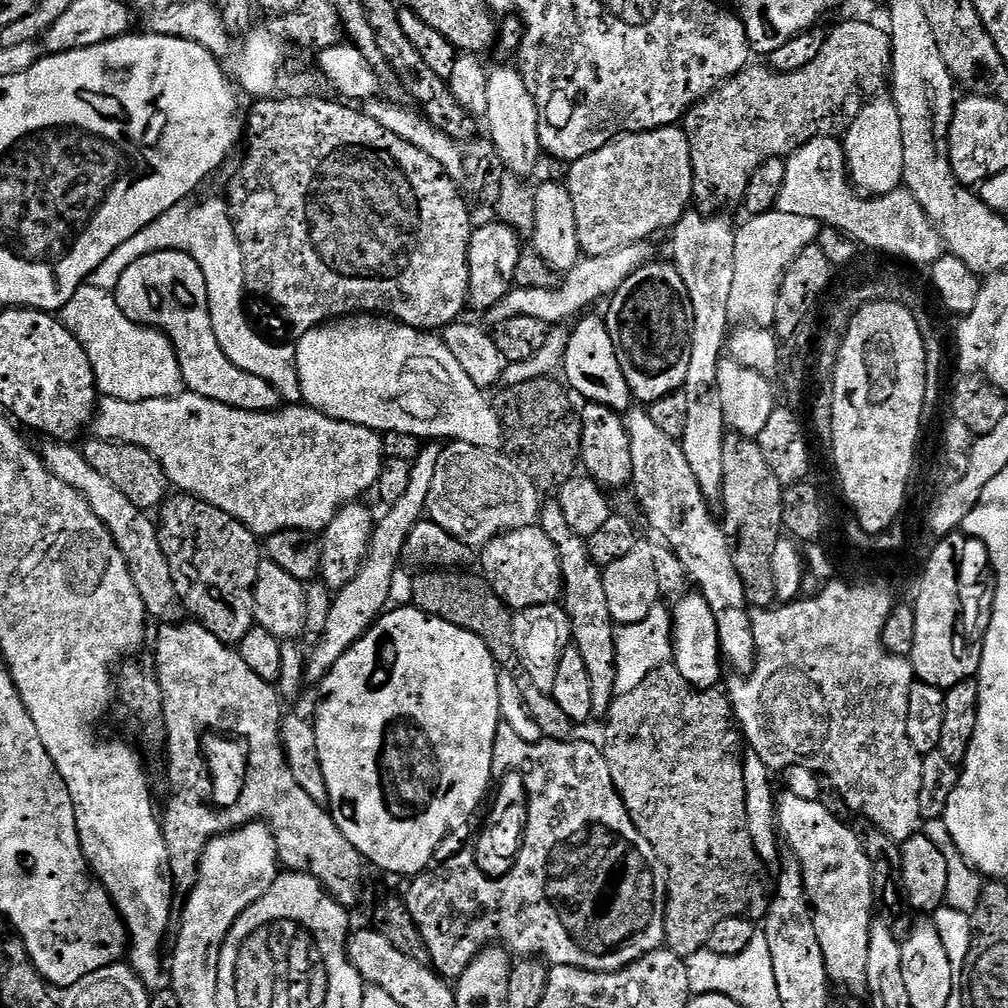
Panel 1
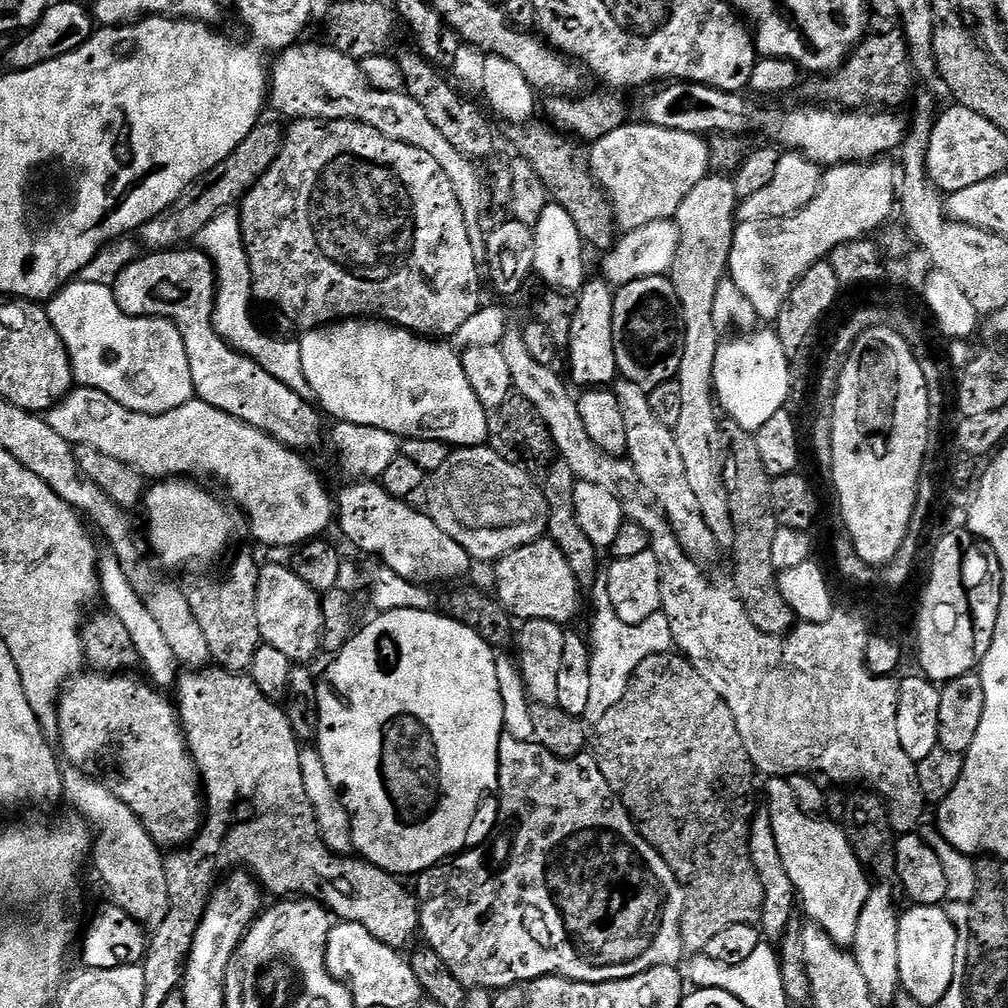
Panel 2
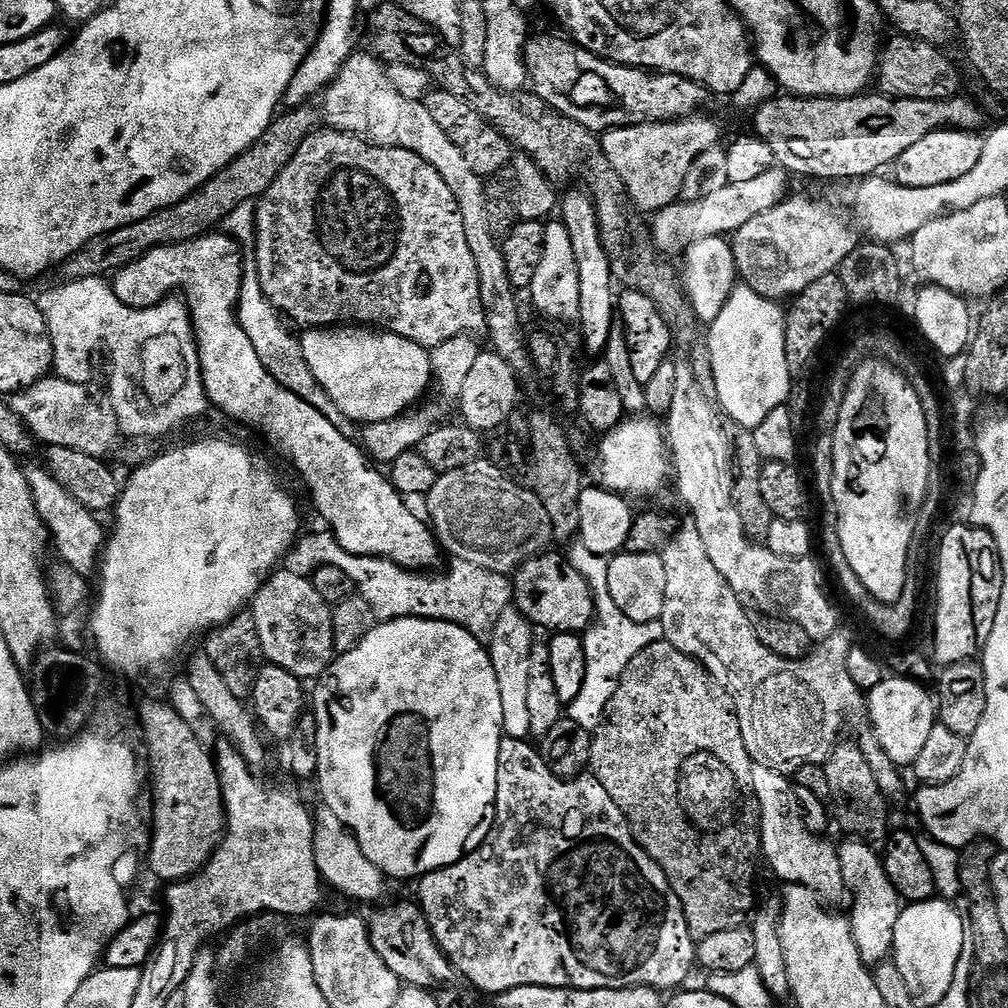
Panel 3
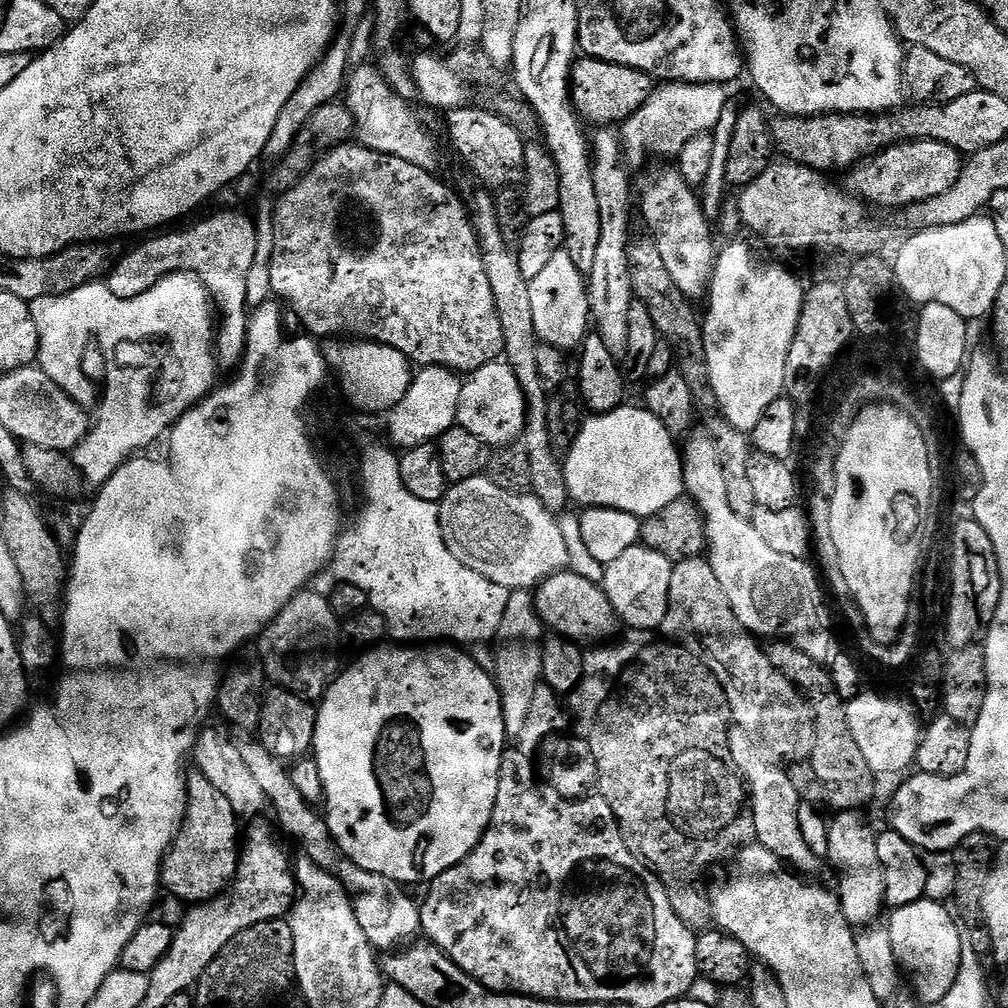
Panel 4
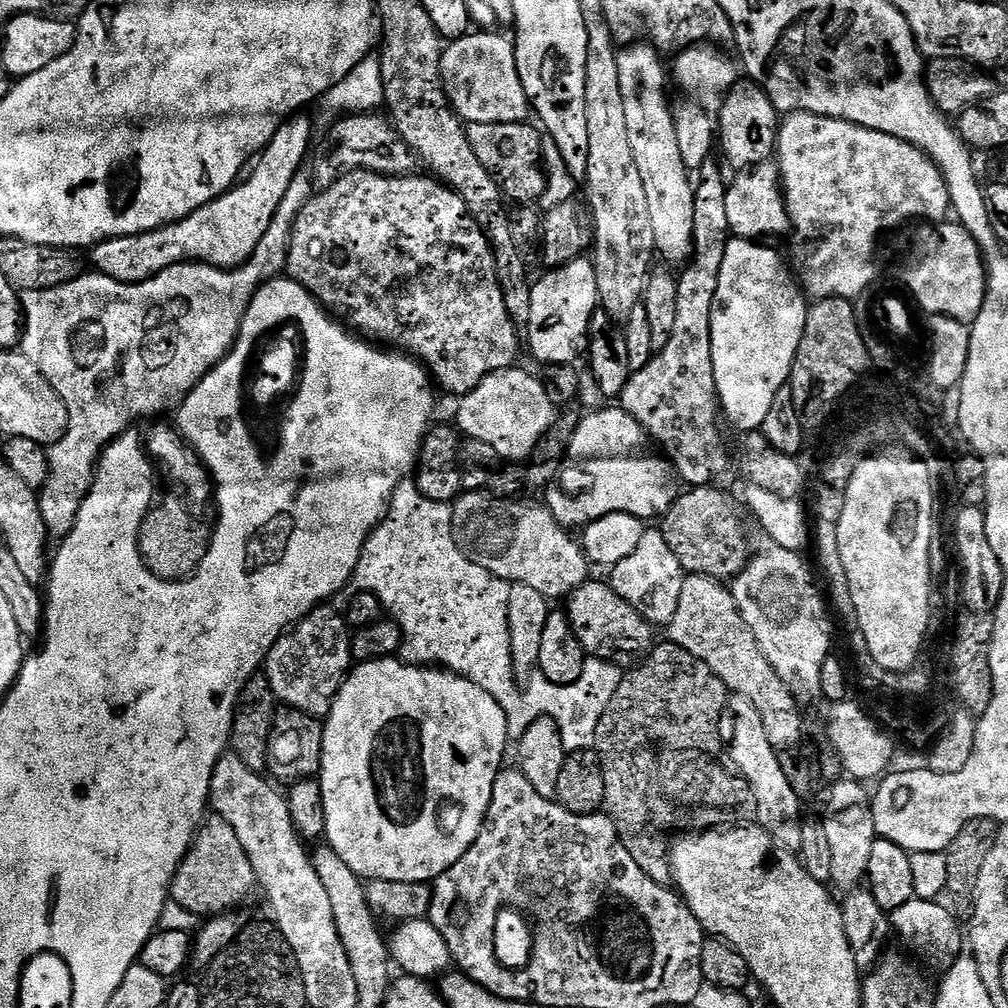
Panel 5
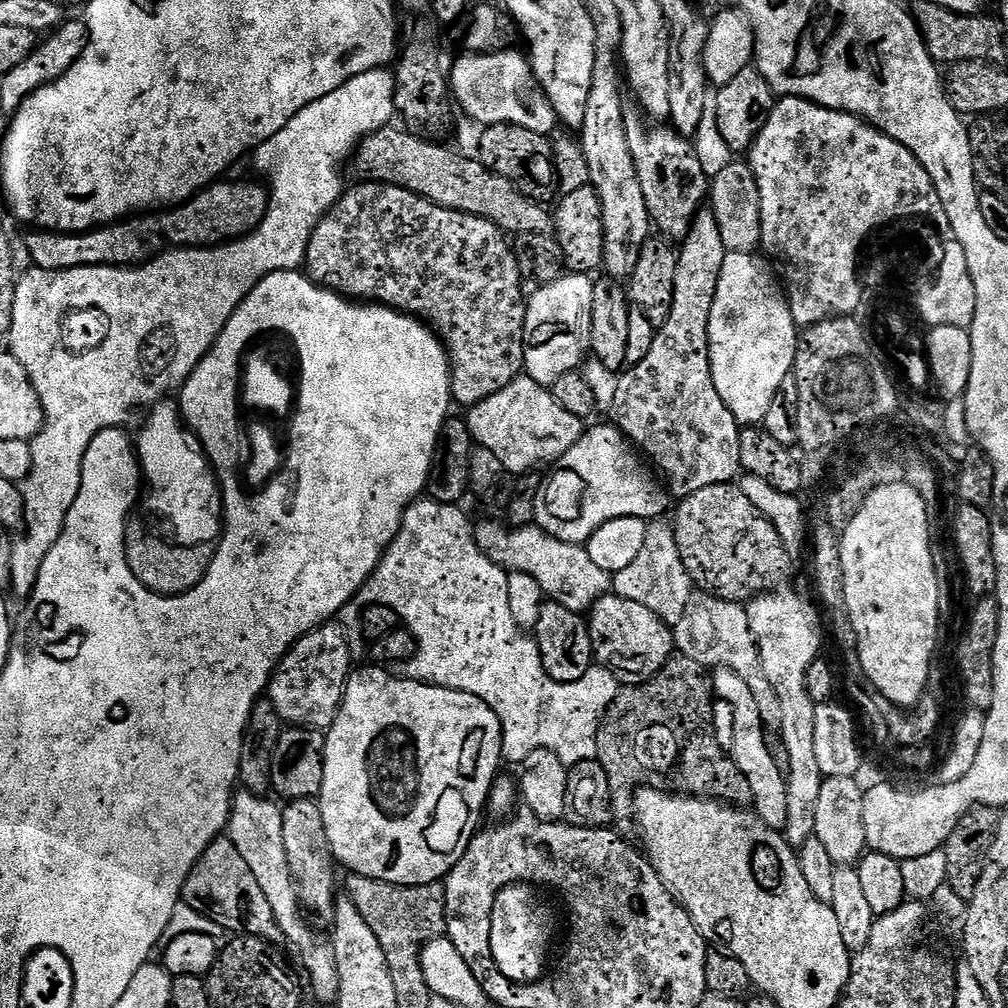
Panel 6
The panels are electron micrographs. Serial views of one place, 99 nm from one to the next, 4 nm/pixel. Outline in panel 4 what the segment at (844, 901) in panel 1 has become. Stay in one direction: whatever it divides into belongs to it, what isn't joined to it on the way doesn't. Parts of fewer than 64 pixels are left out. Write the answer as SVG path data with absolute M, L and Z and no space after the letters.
M733 725L728 732L728 745L731 750L732 763L737 771L750 785L752 813L756 816L756 840L766 850L774 853L785 865L791 866L797 873L816 872L822 864L821 857L810 850L806 838L802 838L800 825L800 792L796 784L787 776L783 767L768 765L757 753L752 739L739 725Z

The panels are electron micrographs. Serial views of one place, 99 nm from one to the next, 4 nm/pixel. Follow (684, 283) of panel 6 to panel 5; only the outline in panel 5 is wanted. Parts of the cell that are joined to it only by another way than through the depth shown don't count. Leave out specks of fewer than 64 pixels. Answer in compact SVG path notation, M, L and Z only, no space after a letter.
M709 156L701 164L696 174L694 198L694 236L692 238L692 259L683 267L677 279L676 317L674 329L670 334L666 348L655 353L652 360L642 370L632 374L626 382L622 394L618 397L619 407L629 412L644 428L645 433L653 441L660 443L659 451L672 465L677 477L685 480L688 486L708 486L728 466L728 458L722 446L718 416L718 397L714 382L714 366L712 365L712 343L710 342L710 318L714 294L718 288L718 274L722 270L722 258L726 258L726 246L730 239L726 222L726 194L728 184L721 172L721 163L717 157Z

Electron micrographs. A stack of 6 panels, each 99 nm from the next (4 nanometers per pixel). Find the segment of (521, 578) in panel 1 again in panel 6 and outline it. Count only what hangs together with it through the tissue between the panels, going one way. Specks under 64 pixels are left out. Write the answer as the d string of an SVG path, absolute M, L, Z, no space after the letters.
M615 594L598 598L598 602L593 604L587 613L586 623L595 663L618 674L625 685L645 684L646 681L653 680L668 665L668 661L673 659L673 629L650 610L646 610L646 606L638 606L638 602L630 602Z

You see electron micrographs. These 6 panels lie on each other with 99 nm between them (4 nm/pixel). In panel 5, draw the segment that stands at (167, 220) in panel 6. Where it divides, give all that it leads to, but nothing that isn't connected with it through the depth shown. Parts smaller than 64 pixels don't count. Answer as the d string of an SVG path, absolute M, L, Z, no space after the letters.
M293 114L282 124L276 125L274 138L264 147L263 152L255 157L250 171L235 186L228 189L217 200L211 200L206 206L202 206L194 214L182 218L173 224L162 226L158 230L150 230L133 236L103 240L91 249L91 267L101 276L109 276L123 284L137 284L143 280L149 280L175 264L209 264L215 268L237 268L239 264L245 264L251 258L258 242L270 230L270 222L282 202L286 198L286 190L290 190L290 182L295 176L301 175L306 159L310 154L310 145L313 143L312 124L304 117L304 114Z

